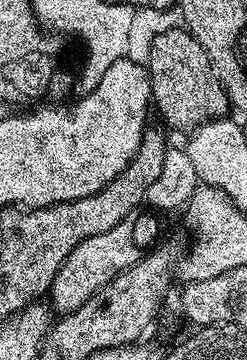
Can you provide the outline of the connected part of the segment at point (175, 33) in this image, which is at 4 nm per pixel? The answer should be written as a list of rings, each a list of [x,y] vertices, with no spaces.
[[[185,27],[166,28],[150,44],[150,98],[156,112],[170,128],[193,130],[211,120],[221,120],[231,111],[230,99],[222,89],[204,46]]]

